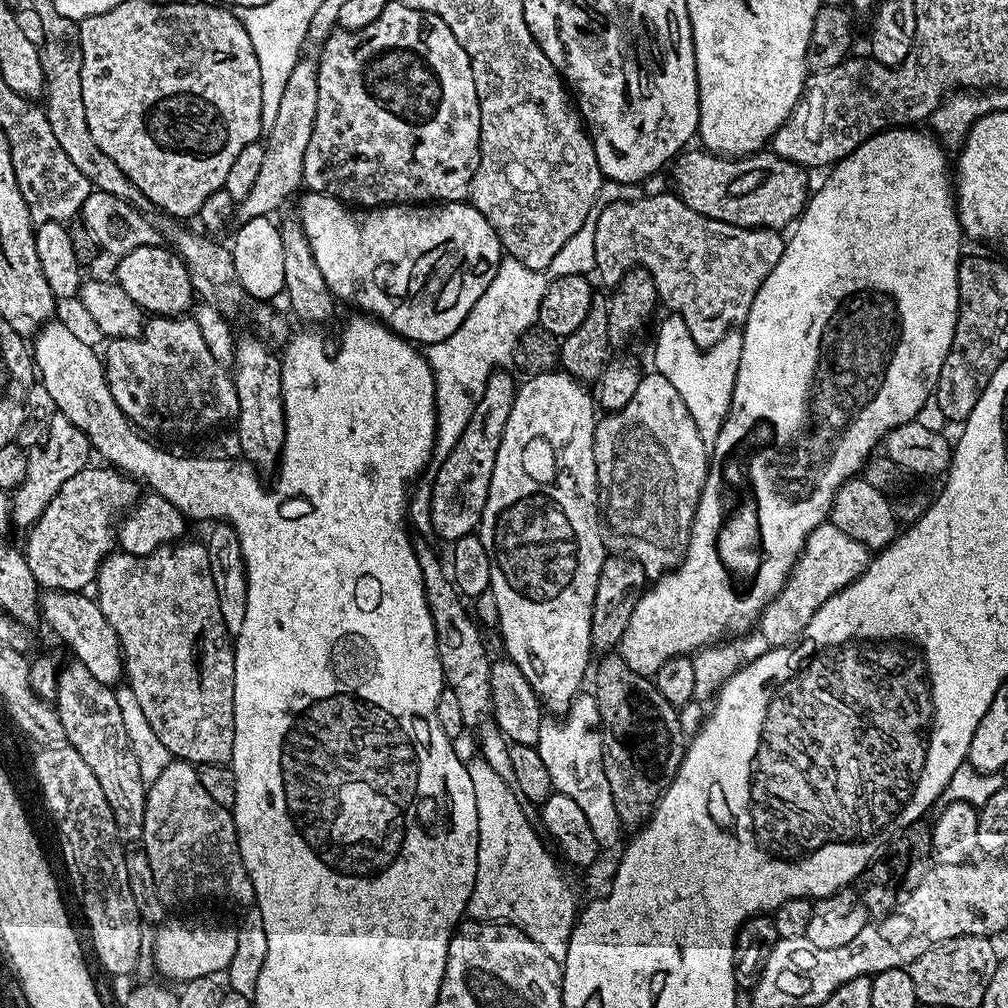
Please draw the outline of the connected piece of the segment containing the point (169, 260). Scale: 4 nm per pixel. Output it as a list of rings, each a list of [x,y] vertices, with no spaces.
[[[160,244],[138,246],[138,250],[130,250],[130,254],[119,257],[115,264],[115,283],[120,284],[122,290],[126,290],[126,294],[130,294],[130,298],[134,298],[136,305],[145,313],[180,318],[193,307],[194,293],[190,274],[182,258],[171,248]]]

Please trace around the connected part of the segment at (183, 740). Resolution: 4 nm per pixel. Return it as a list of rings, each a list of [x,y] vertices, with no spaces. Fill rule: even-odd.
[[[185,539],[183,542],[177,542],[174,544],[166,544],[163,548],[154,550],[150,554],[145,556],[135,556],[129,552],[123,550],[113,551],[106,559],[100,563],[100,569],[96,575],[94,581],[94,599],[99,604],[102,614],[105,615],[106,621],[113,627],[114,634],[118,638],[120,643],[120,650],[122,653],[122,672],[126,677],[127,687],[132,689],[134,698],[138,698],[138,706],[142,706],[142,714],[146,714],[146,719],[150,722],[151,728],[154,729],[154,734],[158,734],[158,739],[162,742],[162,746],[166,746],[166,750],[170,750],[172,757],[178,760],[186,760],[189,764],[195,764],[197,766],[201,764],[228,764],[234,754],[234,658],[236,657],[236,650],[234,647],[233,637],[230,635],[227,626],[222,622],[222,609],[218,607],[218,590],[214,590],[214,577],[210,575],[210,554],[208,553],[207,543],[200,542],[195,544],[194,541]]]

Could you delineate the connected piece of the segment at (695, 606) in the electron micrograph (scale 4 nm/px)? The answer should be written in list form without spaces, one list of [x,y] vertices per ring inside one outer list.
[[[901,126],[901,127],[899,127],[899,128],[887,128],[887,129],[886,129],[886,131],[885,131],[885,132],[880,132],[880,133],[878,133],[878,135],[876,135],[876,136],[871,136],[871,138],[869,138],[869,139],[868,139],[868,140],[867,140],[867,141],[866,141],[866,142],[862,142],[862,143],[861,143],[861,144],[859,144],[859,146],[857,146],[857,148],[856,148],[856,149],[855,149],[855,150],[854,150],[854,151],[852,151],[852,153],[850,153],[850,154],[849,154],[849,156],[847,156],[847,157],[846,157],[846,158],[842,158],[842,159],[841,159],[841,160],[840,160],[840,161],[839,161],[839,162],[837,162],[837,164],[836,164],[836,165],[835,165],[835,166],[834,166],[834,167],[833,167],[833,168],[832,168],[832,169],[831,169],[831,171],[829,171],[829,172],[828,172],[828,173],[827,173],[827,175],[828,175],[828,174],[829,174],[829,176],[828,176],[828,177],[826,177],[826,178],[825,178],[825,180],[824,180],[824,185],[822,185],[822,186],[821,186],[821,188],[820,188],[820,189],[818,189],[818,190],[817,190],[817,192],[816,192],[816,189],[815,189],[815,191],[813,191],[813,192],[812,192],[812,193],[811,193],[811,195],[809,195],[809,198],[808,198],[808,205],[807,205],[807,206],[805,206],[805,207],[804,207],[804,214],[803,214],[803,216],[801,216],[801,217],[800,217],[800,219],[799,219],[799,220],[797,220],[797,221],[796,221],[796,223],[795,223],[795,225],[794,225],[794,227],[793,227],[793,228],[792,228],[792,229],[791,229],[791,232],[792,232],[792,231],[793,231],[793,232],[792,232],[792,237],[791,237],[791,236],[790,236],[790,235],[789,235],[789,236],[788,236],[788,237],[787,237],[787,240],[786,240],[786,243],[785,243],[785,245],[784,245],[784,249],[783,249],[783,250],[782,250],[782,258],[778,258],[778,266],[774,266],[774,270],[770,270],[770,274],[769,274],[769,275],[768,275],[768,276],[767,276],[767,278],[765,278],[765,280],[764,280],[764,281],[763,281],[763,282],[762,282],[762,286],[761,286],[761,287],[760,287],[760,289],[759,289],[759,290],[758,290],[758,294],[754,294],[754,302],[750,302],[750,314],[749,314],[749,315],[748,315],[748,317],[746,317],[746,319],[744,319],[744,322],[743,322],[743,325],[742,325],[742,331],[743,331],[743,333],[744,333],[744,337],[743,337],[743,338],[742,338],[742,358],[741,358],[741,359],[740,359],[740,361],[739,361],[739,362],[738,362],[738,378],[734,378],[734,394],[733,394],[733,395],[732,395],[732,401],[731,401],[731,402],[730,402],[730,410],[729,410],[729,411],[728,411],[728,417],[726,417],[726,419],[725,419],[725,420],[724,420],[724,421],[723,421],[723,422],[722,422],[722,430],[721,430],[721,431],[720,431],[720,433],[719,433],[719,434],[718,434],[718,438],[717,438],[717,439],[716,439],[716,440],[715,440],[715,442],[713,442],[713,443],[712,443],[712,444],[711,444],[711,446],[710,446],[710,459],[709,459],[709,461],[708,461],[708,473],[707,473],[707,474],[706,474],[706,482],[705,482],[705,483],[704,483],[704,485],[703,485],[703,486],[702,486],[702,494],[701,494],[701,495],[700,495],[700,497],[699,497],[699,498],[698,498],[698,506],[697,506],[697,507],[696,507],[696,513],[695,513],[695,514],[694,514],[694,522],[693,522],[693,523],[692,523],[692,533],[691,533],[691,534],[690,534],[690,538],[689,538],[689,539],[688,539],[688,550],[687,550],[687,552],[685,552],[685,553],[684,553],[684,559],[683,559],[683,560],[681,560],[681,562],[680,562],[680,565],[679,565],[679,566],[678,566],[678,567],[677,567],[677,568],[674,568],[674,569],[672,569],[672,571],[670,571],[670,572],[666,572],[666,573],[664,573],[664,575],[663,575],[663,576],[661,576],[661,577],[659,577],[659,579],[657,579],[657,580],[656,580],[656,581],[655,581],[655,583],[653,583],[653,584],[656,584],[656,585],[654,585],[654,586],[653,586],[653,588],[652,588],[652,585],[651,585],[651,587],[649,587],[649,588],[648,588],[648,589],[647,589],[647,590],[645,590],[645,591],[643,591],[643,592],[641,592],[641,594],[640,594],[640,598],[639,598],[639,600],[637,600],[637,602],[636,602],[636,605],[635,605],[635,606],[634,606],[634,614],[630,614],[630,623],[628,623],[628,625],[626,625],[626,630],[625,630],[625,631],[624,631],[624,633],[623,633],[623,634],[622,634],[622,638],[621,638],[621,639],[620,639],[620,643],[619,643],[619,645],[618,645],[618,654],[619,654],[619,655],[620,655],[620,656],[621,656],[621,658],[622,658],[622,659],[623,659],[623,660],[624,660],[624,661],[625,661],[625,662],[626,662],[626,666],[627,666],[627,667],[628,667],[628,668],[629,668],[629,669],[630,669],[630,670],[634,670],[634,671],[635,671],[635,672],[637,672],[637,673],[638,673],[638,674],[642,674],[642,675],[643,675],[643,676],[646,676],[646,677],[649,677],[649,678],[652,678],[652,677],[655,677],[655,674],[656,674],[656,671],[657,671],[657,670],[658,670],[658,666],[662,666],[662,665],[663,665],[663,664],[665,664],[665,663],[666,663],[666,662],[667,662],[667,660],[675,660],[675,659],[676,659],[676,657],[677,657],[677,656],[688,656],[688,655],[689,655],[689,654],[695,654],[695,653],[697,653],[697,652],[698,652],[698,651],[700,651],[700,649],[702,649],[702,648],[705,648],[705,647],[707,647],[707,646],[708,646],[708,645],[714,645],[714,644],[716,644],[716,643],[717,643],[717,642],[720,642],[720,641],[723,641],[723,640],[724,640],[724,639],[725,639],[725,638],[739,638],[739,637],[741,637],[741,636],[743,636],[743,635],[745,635],[745,634],[748,634],[748,633],[751,633],[751,632],[752,632],[752,631],[753,631],[753,629],[755,629],[755,628],[756,628],[756,627],[757,627],[757,624],[758,624],[758,621],[759,621],[759,618],[760,618],[760,614],[761,614],[761,612],[764,612],[764,611],[765,611],[765,610],[766,610],[766,606],[767,606],[767,605],[768,605],[768,604],[769,604],[769,603],[770,603],[770,601],[771,601],[771,600],[773,600],[773,598],[775,598],[775,596],[777,596],[777,594],[779,594],[779,593],[780,593],[780,591],[781,591],[781,590],[782,590],[782,586],[783,586],[783,585],[784,585],[784,583],[785,583],[785,582],[787,582],[787,580],[788,580],[788,576],[789,576],[789,574],[791,574],[791,572],[792,572],[792,567],[794,567],[794,566],[795,566],[795,565],[796,565],[796,559],[798,559],[798,558],[799,558],[799,557],[800,557],[800,551],[802,551],[802,549],[803,549],[803,548],[804,548],[804,543],[805,543],[805,542],[806,542],[806,538],[807,538],[807,537],[808,537],[808,536],[809,536],[809,535],[810,535],[810,534],[811,534],[811,533],[812,533],[812,531],[813,531],[813,530],[815,530],[815,528],[816,528],[816,527],[817,527],[817,526],[818,526],[818,525],[820,525],[820,524],[823,524],[823,523],[825,523],[825,521],[827,521],[827,520],[828,520],[828,519],[829,519],[829,516],[830,516],[830,513],[831,513],[831,510],[832,510],[832,503],[833,503],[833,502],[834,502],[834,498],[835,498],[835,497],[836,497],[836,492],[837,492],[837,491],[838,491],[838,489],[840,489],[840,487],[842,487],[842,485],[843,485],[843,484],[844,484],[844,483],[845,483],[845,482],[846,482],[846,481],[848,481],[848,480],[850,480],[850,479],[853,479],[853,477],[855,477],[855,476],[856,476],[856,475],[857,475],[857,473],[859,473],[859,472],[860,472],[860,471],[861,471],[861,469],[863,469],[863,466],[864,466],[864,464],[865,464],[865,463],[866,463],[866,462],[867,462],[867,460],[868,460],[868,458],[869,458],[869,456],[870,456],[870,455],[872,455],[872,454],[873,454],[873,453],[875,453],[875,452],[876,452],[876,451],[877,451],[877,448],[878,448],[878,445],[879,445],[879,444],[880,444],[880,443],[881,443],[881,441],[883,441],[883,438],[884,438],[884,436],[885,436],[885,435],[886,435],[886,434],[887,434],[887,432],[889,432],[889,431],[890,431],[890,430],[894,430],[894,429],[895,429],[895,428],[897,428],[897,427],[898,427],[898,426],[902,426],[902,425],[903,425],[903,424],[910,424],[910,423],[913,423],[913,421],[915,421],[915,420],[916,420],[916,419],[917,419],[917,417],[919,417],[919,416],[916,416],[916,415],[918,415],[918,414],[919,414],[919,412],[920,412],[920,411],[922,411],[922,410],[923,410],[923,408],[924,408],[924,403],[926,403],[926,402],[927,402],[927,400],[928,400],[928,403],[929,403],[929,400],[930,400],[930,382],[934,382],[934,381],[936,381],[936,379],[937,379],[937,378],[938,378],[938,374],[939,374],[939,373],[940,373],[940,371],[941,371],[941,370],[942,370],[942,362],[946,362],[946,354],[947,354],[947,353],[948,353],[948,351],[949,351],[949,350],[950,350],[950,342],[954,342],[954,330],[955,330],[955,329],[956,329],[956,323],[957,323],[957,322],[958,322],[958,310],[959,310],[959,309],[960,309],[960,295],[959,295],[959,294],[958,294],[958,270],[959,270],[959,269],[960,269],[960,262],[961,262],[961,259],[962,259],[962,251],[961,251],[961,252],[960,252],[960,240],[961,240],[961,241],[962,241],[962,233],[961,233],[961,230],[960,230],[960,220],[959,220],[959,218],[958,218],[958,217],[957,217],[957,216],[956,216],[956,201],[955,201],[955,199],[954,199],[954,180],[953,180],[953,177],[952,177],[952,176],[951,176],[951,175],[950,175],[950,160],[947,160],[947,158],[946,158],[946,157],[944,157],[944,152],[943,152],[943,150],[944,150],[944,151],[945,151],[945,149],[944,149],[944,148],[943,148],[943,147],[942,147],[942,144],[941,144],[941,141],[940,141],[940,140],[939,140],[939,139],[937,139],[937,137],[936,137],[936,136],[935,136],[935,135],[932,135],[932,134],[927,134],[927,135],[928,135],[928,136],[923,136],[923,134],[922,134],[922,133],[920,133],[920,132],[916,132],[916,131],[920,131],[920,130],[917,130],[917,129],[916,129],[916,128],[915,128],[915,127],[912,127],[912,126]]]

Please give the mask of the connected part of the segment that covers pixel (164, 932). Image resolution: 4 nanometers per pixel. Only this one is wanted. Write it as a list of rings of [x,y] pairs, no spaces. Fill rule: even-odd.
[[[169,919],[155,929],[156,937],[151,937],[152,960],[156,968],[165,976],[163,979],[187,982],[203,976],[216,976],[227,973],[231,958],[238,950],[237,929],[231,928],[191,928],[188,924],[179,924]]]

